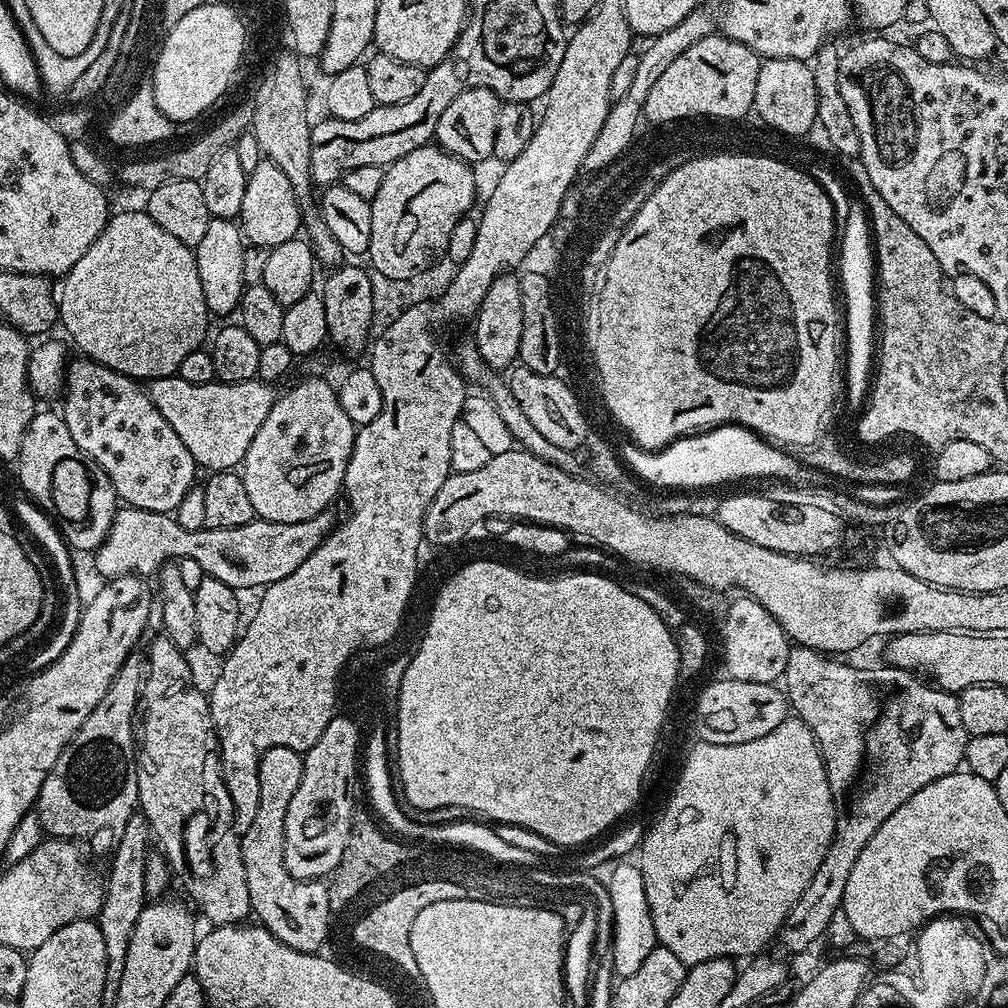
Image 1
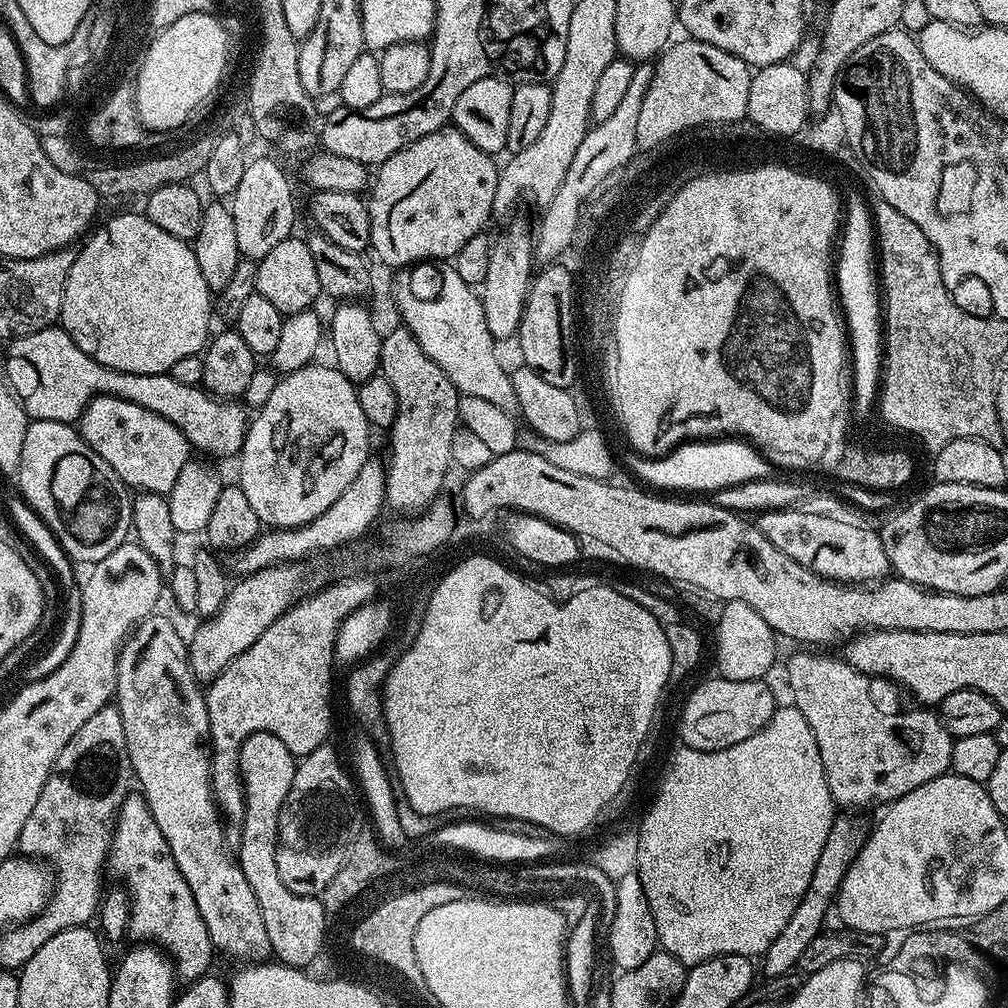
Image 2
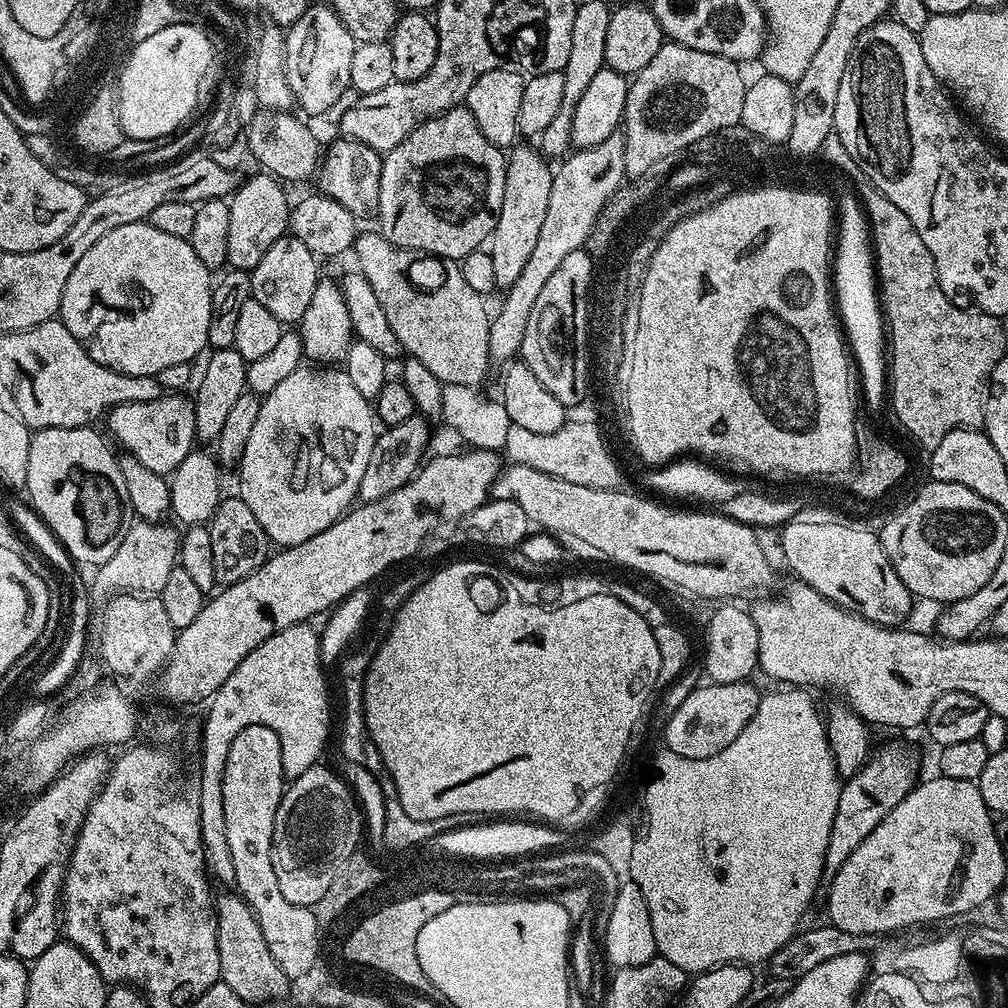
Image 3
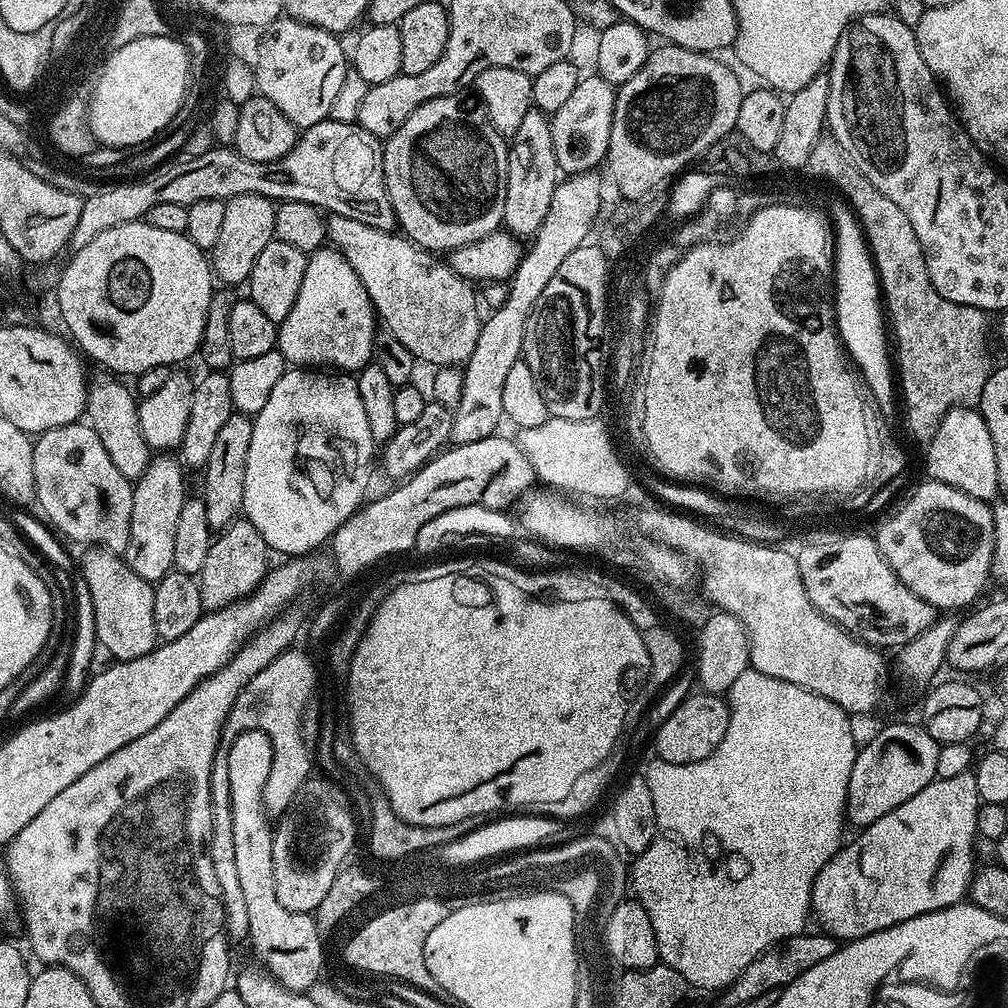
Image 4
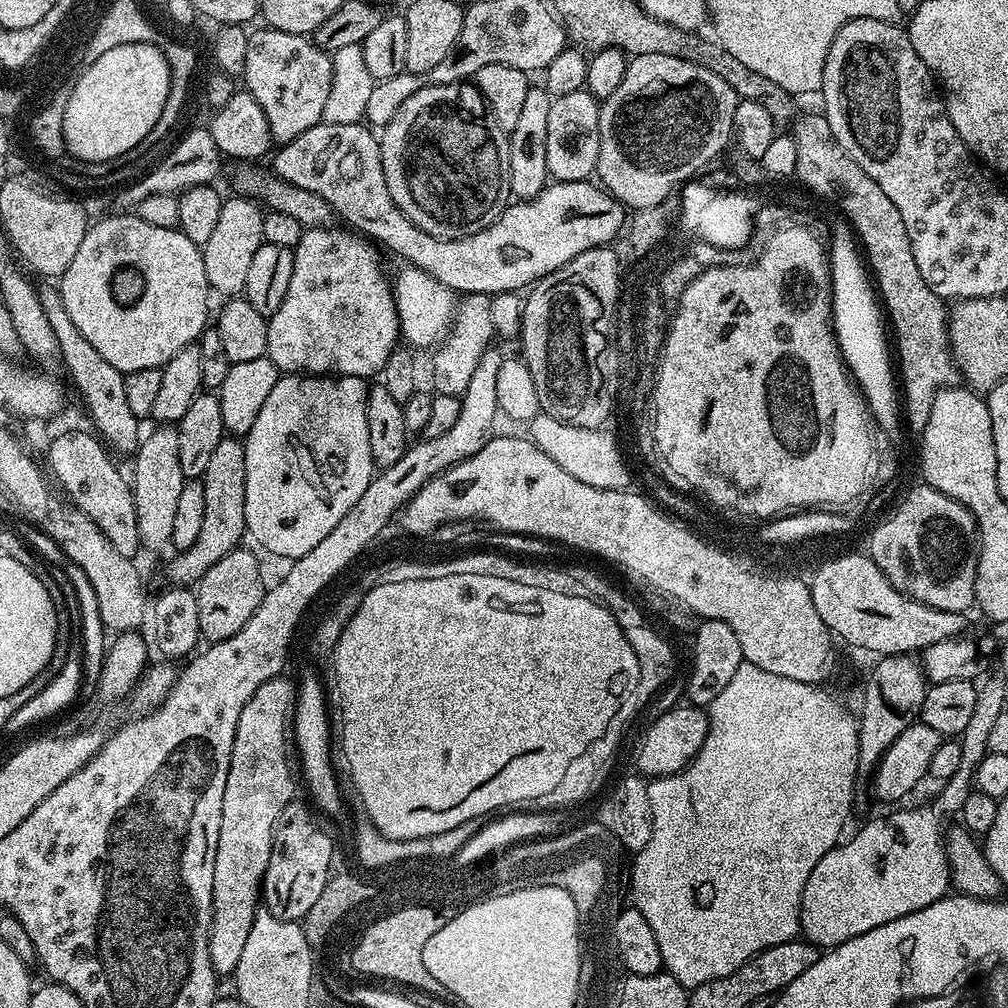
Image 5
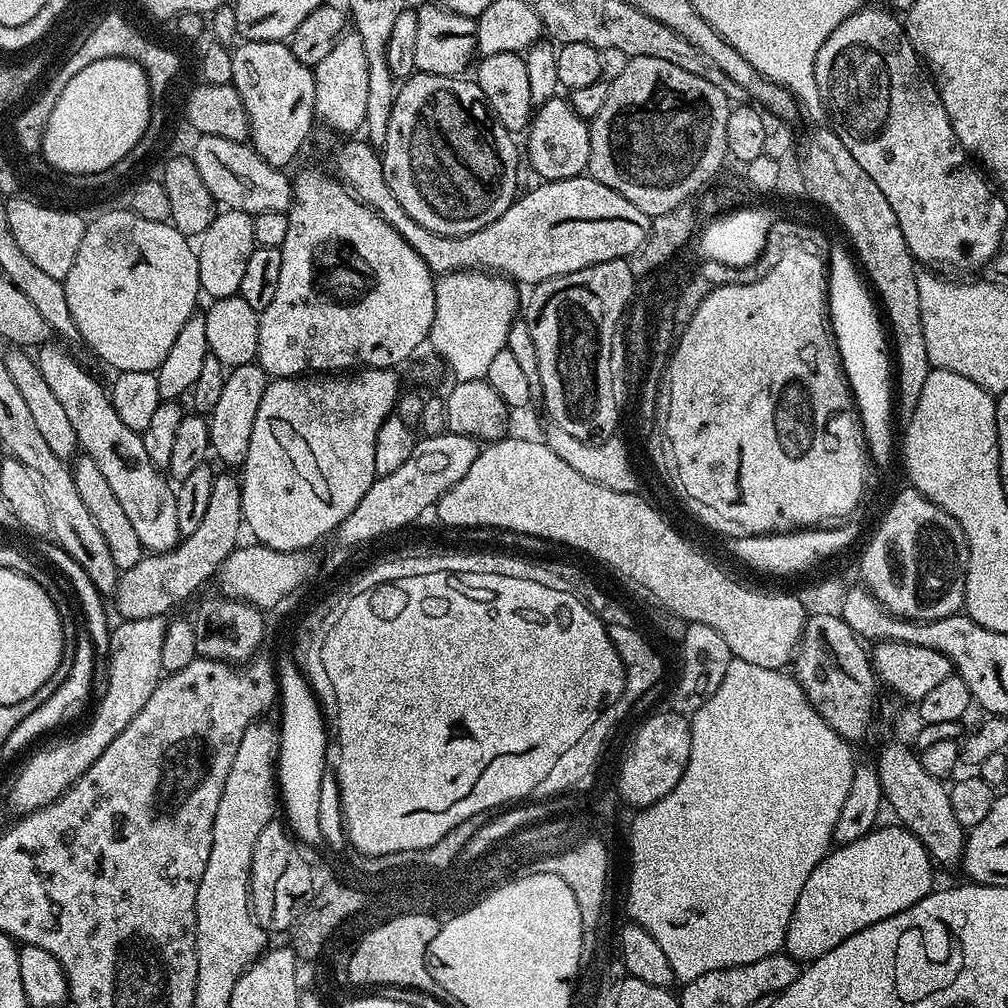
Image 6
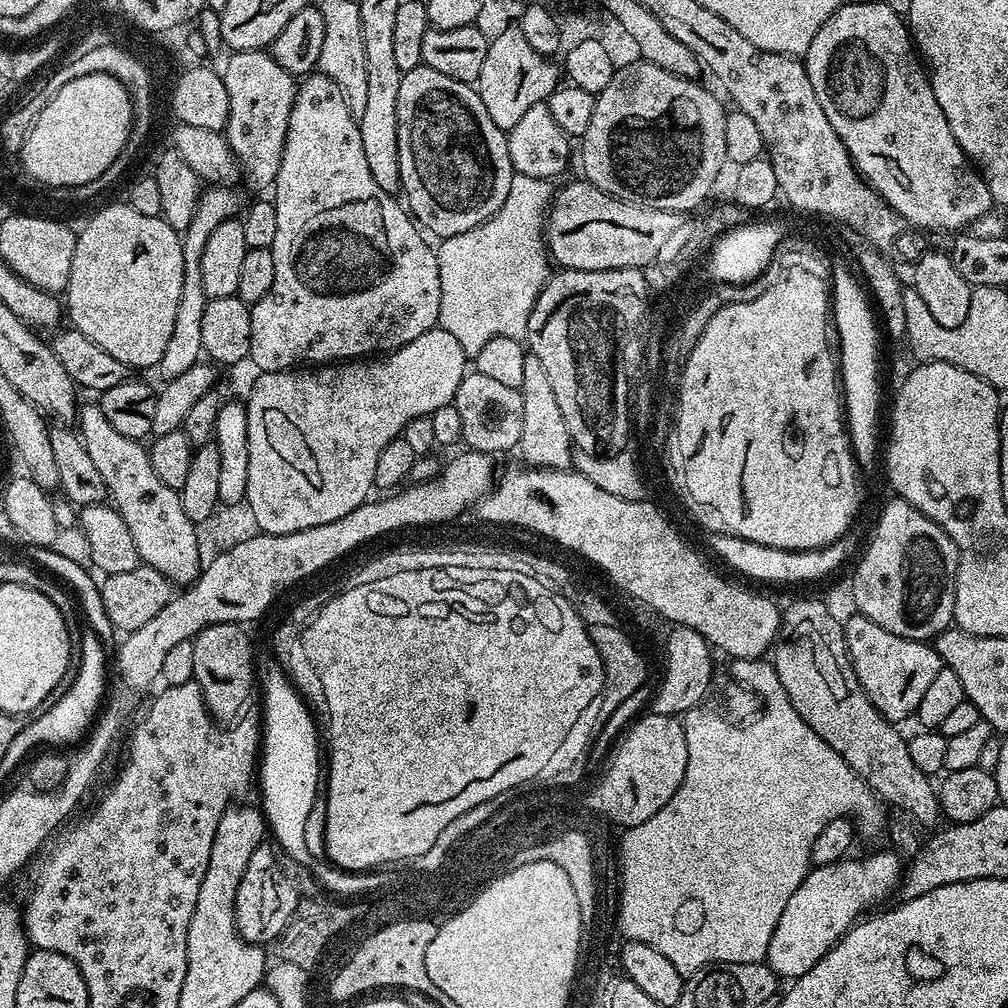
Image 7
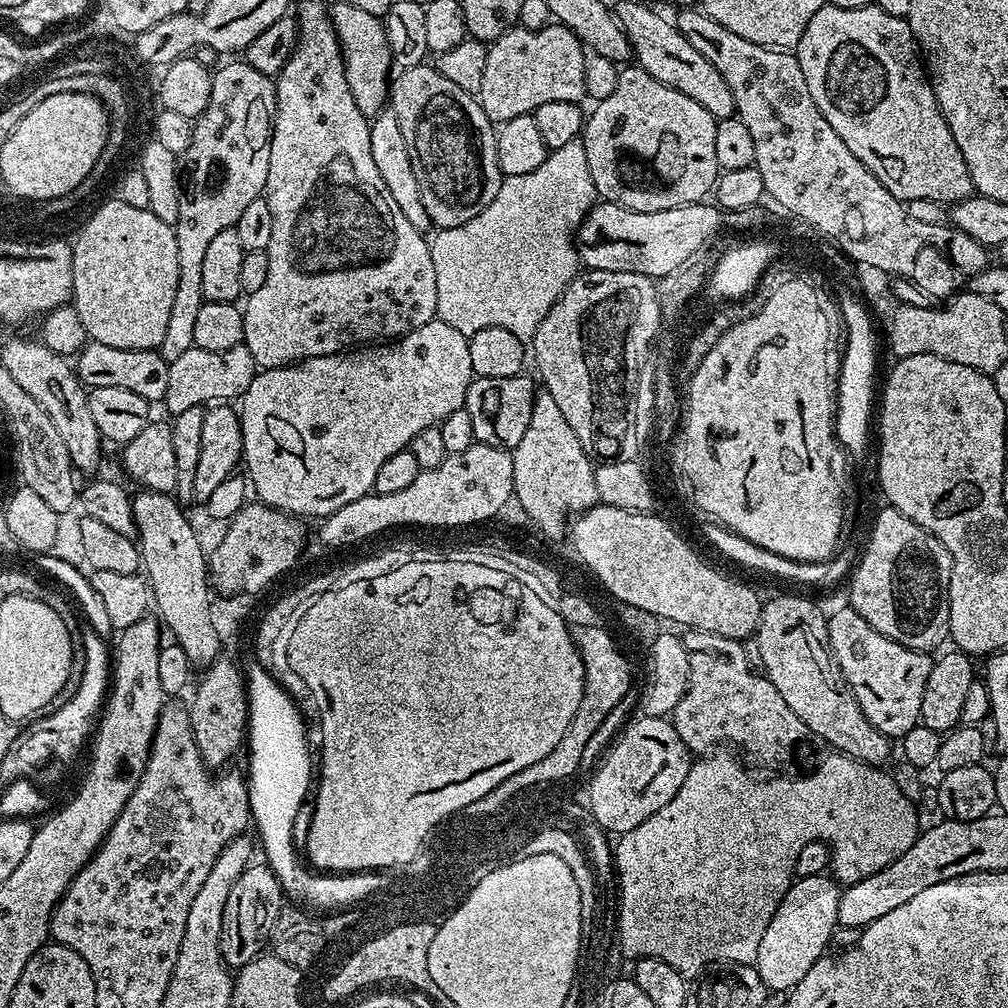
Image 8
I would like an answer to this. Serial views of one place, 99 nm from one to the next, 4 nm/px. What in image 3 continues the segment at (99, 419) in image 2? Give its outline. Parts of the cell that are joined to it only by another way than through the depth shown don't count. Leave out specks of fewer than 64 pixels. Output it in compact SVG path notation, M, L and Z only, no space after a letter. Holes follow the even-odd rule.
M162 394L146 402L130 402L106 413L108 428L124 443L123 451L138 458L142 466L154 470L154 474L167 477L173 473L197 443L194 426L194 403L184 394Z

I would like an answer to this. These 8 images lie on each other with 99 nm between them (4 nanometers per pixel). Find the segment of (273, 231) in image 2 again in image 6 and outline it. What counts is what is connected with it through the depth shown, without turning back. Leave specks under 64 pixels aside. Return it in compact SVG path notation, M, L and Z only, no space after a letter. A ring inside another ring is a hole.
M233 208L217 211L214 222L206 226L206 230L195 245L201 293L212 300L237 295L242 286L246 262L250 262L250 254L257 247L251 216L247 216L242 210Z

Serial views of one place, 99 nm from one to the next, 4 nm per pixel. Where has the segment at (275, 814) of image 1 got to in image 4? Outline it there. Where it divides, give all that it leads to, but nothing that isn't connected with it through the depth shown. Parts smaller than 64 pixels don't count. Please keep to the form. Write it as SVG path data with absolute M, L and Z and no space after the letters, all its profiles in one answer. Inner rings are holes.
M246 730L234 738L228 751L228 785L232 807L232 837L234 838L234 863L242 894L246 897L246 915L250 918L247 943L259 963L287 988L304 988L316 976L320 963L319 945L316 943L314 916L306 912L286 910L274 894L274 835L270 817L264 811L262 790L270 775L270 762L274 762L274 746L262 730Z

